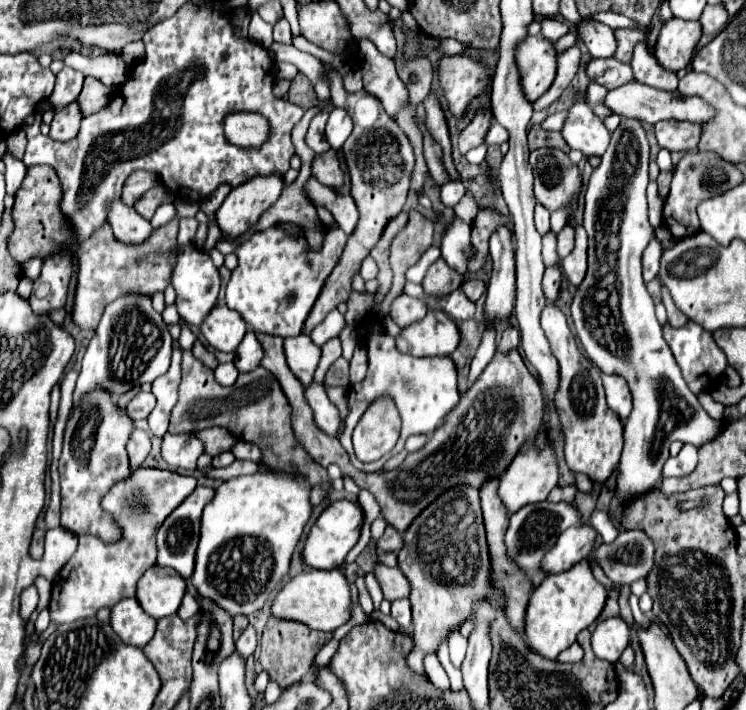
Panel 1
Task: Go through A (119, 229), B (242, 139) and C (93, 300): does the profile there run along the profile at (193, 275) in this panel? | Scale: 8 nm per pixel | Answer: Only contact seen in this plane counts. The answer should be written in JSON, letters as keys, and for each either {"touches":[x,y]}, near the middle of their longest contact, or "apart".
{"A":"apart","B":"apart","C":{"touches":[174,264]}}

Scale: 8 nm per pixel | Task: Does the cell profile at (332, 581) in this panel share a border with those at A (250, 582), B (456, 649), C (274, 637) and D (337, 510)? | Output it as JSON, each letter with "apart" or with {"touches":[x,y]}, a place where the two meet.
{"A":{"touches":[278,588]},"B":"apart","C":{"touches":[302,623]},"D":{"touches":[324,569]}}

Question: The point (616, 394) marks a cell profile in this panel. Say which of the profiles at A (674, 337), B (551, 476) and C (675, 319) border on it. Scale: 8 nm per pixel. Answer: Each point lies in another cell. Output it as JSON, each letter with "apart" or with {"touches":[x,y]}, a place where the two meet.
{"A":"apart","B":"apart","C":"apart"}

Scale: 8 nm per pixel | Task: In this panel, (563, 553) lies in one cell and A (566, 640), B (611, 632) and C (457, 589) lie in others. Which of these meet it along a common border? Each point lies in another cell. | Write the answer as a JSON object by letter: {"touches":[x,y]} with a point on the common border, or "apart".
{"A":{"touches":[566,569]},"B":"apart","C":"apart"}

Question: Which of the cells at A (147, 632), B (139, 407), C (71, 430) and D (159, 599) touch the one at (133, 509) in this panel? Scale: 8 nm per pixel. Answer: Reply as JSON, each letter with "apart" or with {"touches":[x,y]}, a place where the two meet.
{"A":{"touches":[122,599]},"B":"apart","C":{"touches":[109,514]},"D":{"touches":[139,577]}}

